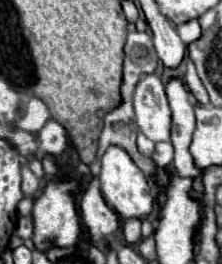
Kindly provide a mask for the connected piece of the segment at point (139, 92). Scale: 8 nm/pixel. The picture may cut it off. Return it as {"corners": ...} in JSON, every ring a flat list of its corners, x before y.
{"corners":[[146,75,134,89,134,111,138,117,138,129,152,139,170,139,170,107,164,93,164,83,158,75]]}

